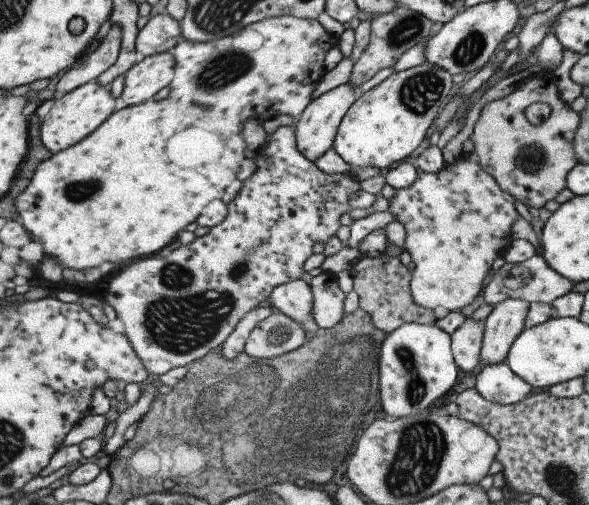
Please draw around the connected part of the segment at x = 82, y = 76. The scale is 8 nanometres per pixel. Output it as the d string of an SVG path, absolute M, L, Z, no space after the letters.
M110 24L110 29L98 46L80 64L75 64L59 77L55 90L63 94L96 78L111 66L117 58L121 40L121 28Z

